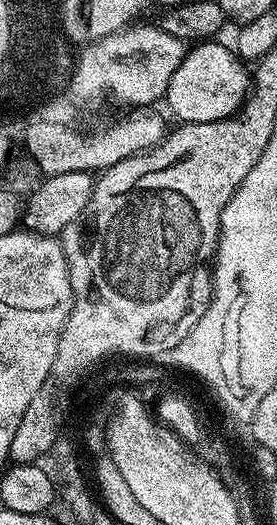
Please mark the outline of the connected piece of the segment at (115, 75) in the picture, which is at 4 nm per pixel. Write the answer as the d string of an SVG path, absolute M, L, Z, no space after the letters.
M137 22L129 27L85 43L80 57L75 57L66 91L80 104L96 104L99 100L117 100L124 106L152 106L168 94L170 78L182 62L185 41L166 34L155 23Z

